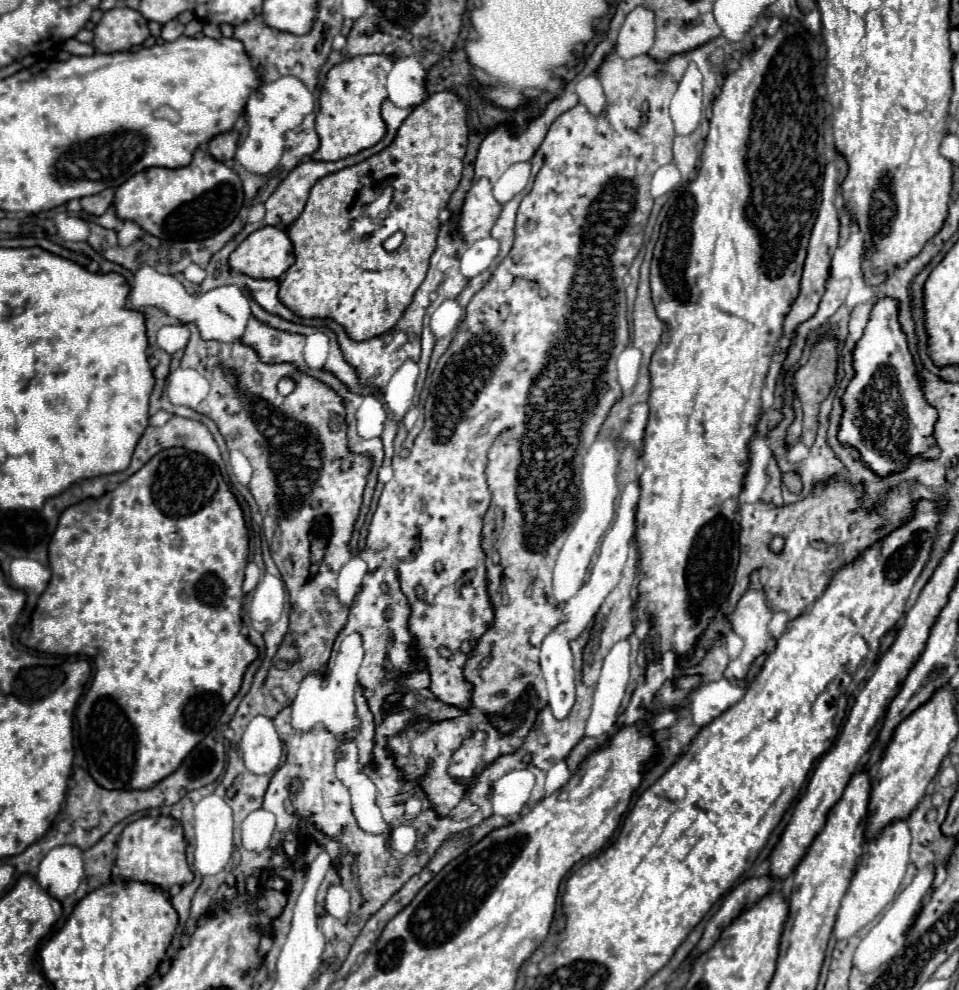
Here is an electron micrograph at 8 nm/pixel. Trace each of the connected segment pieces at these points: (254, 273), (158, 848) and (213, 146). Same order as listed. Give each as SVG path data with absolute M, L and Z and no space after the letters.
M274 226L252 232L228 258L230 270L256 280L278 280L292 264L290 238Z
M146 816L124 828L116 846L116 866L120 868L120 880L136 880L148 882L164 892L170 886L190 884L194 874L186 862L186 842L182 824L170 816Z
M226 132L226 134L218 134L208 142L208 152L218 160L218 162L226 162L232 160L236 154L236 146L238 146L238 132Z

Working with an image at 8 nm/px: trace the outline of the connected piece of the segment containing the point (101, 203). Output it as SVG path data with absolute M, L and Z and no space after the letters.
M108 188L108 190L102 190L100 194L82 198L80 204L82 204L82 210L84 210L84 212L94 214L94 216L100 216L100 214L106 212L106 208L112 204L112 200L114 200L114 190Z

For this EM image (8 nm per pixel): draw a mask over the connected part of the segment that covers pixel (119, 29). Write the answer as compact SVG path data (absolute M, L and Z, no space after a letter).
M120 6L104 12L94 28L92 46L102 54L124 52L132 46L140 46L148 36L148 20L138 10Z

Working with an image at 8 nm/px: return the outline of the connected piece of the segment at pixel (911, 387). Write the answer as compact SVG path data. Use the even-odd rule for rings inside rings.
M880 298L868 318L862 338L856 342L852 350L852 368L854 376L842 394L842 418L838 426L838 440L858 450L860 462L874 472L876 476L890 476L904 472L912 458L920 456L922 460L936 460L940 456L940 448L934 438L934 424L938 422L938 410L928 404L924 396L924 384L918 376L914 356L908 348L908 338L898 322L898 306L896 298Z

